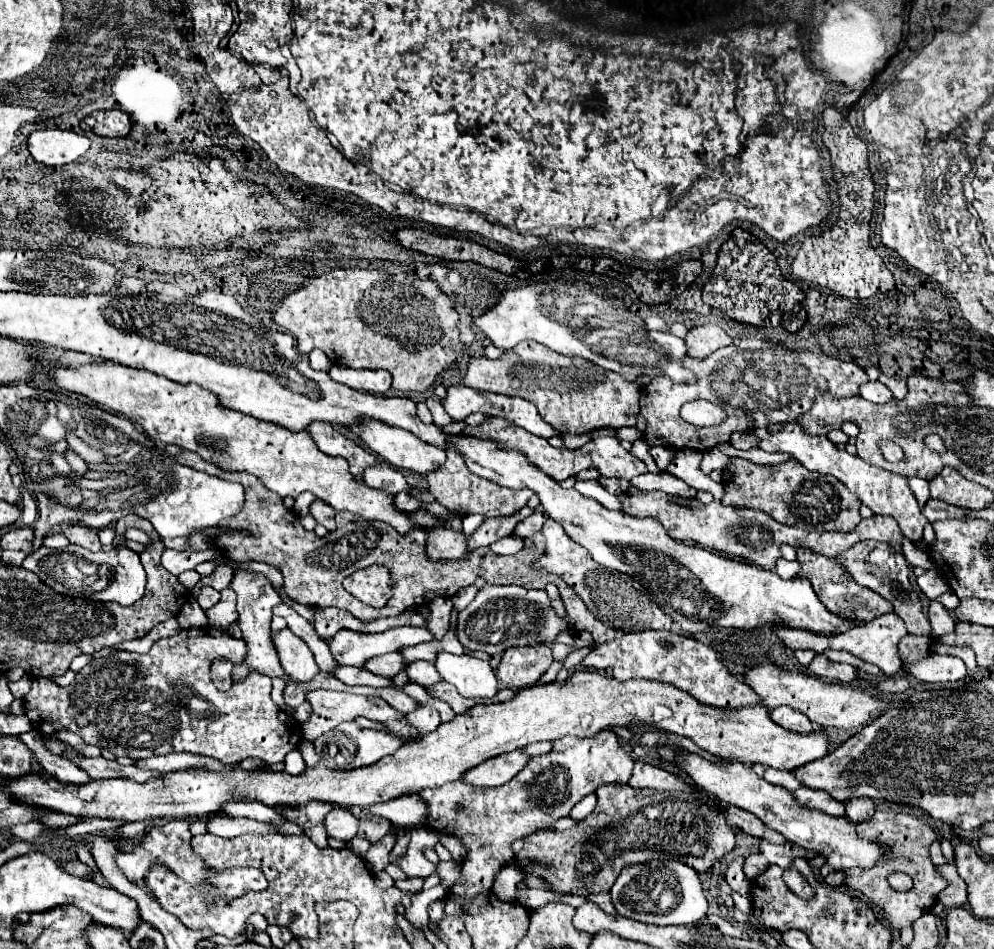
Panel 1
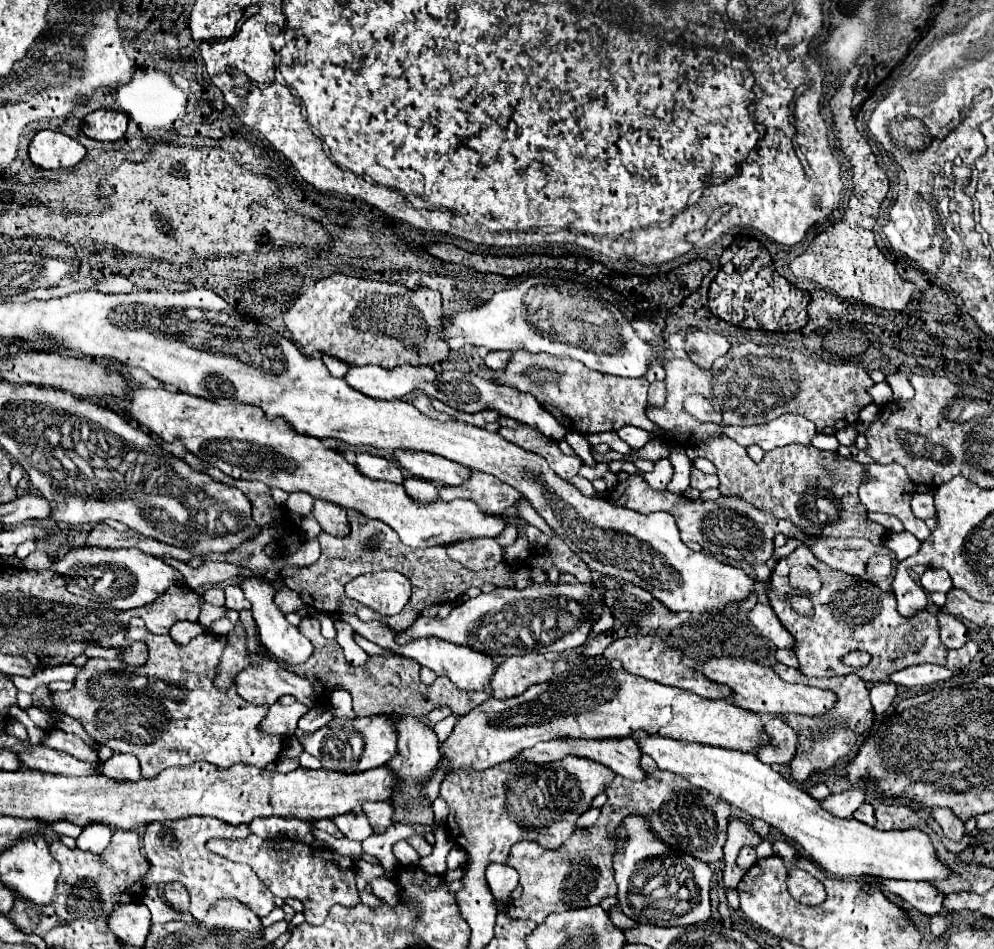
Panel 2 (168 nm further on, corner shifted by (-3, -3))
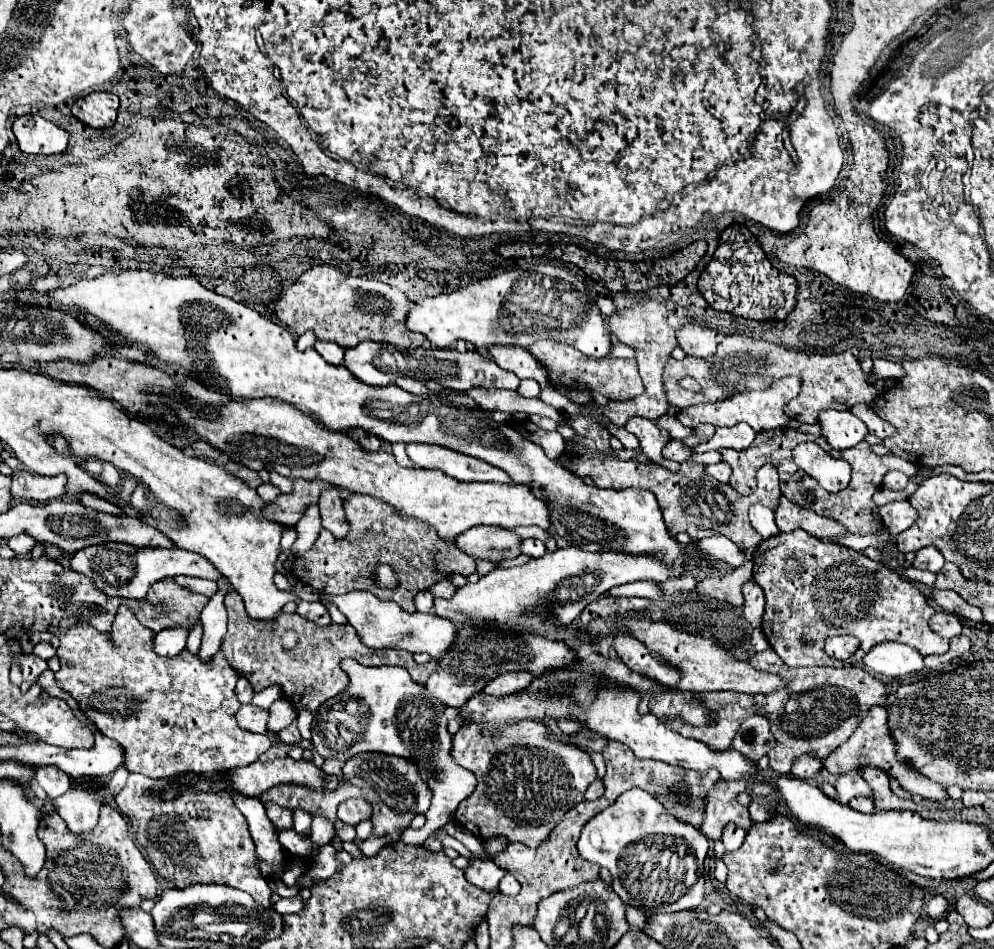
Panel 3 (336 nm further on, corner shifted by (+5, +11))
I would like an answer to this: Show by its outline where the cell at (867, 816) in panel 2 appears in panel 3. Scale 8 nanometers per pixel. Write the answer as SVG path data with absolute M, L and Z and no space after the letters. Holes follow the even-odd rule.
M865 796L853 798L853 800L849 802L849 806L851 806L853 810L859 810L859 812L863 812L863 814L873 814L873 812L875 812L873 800L871 800L871 798L865 798Z

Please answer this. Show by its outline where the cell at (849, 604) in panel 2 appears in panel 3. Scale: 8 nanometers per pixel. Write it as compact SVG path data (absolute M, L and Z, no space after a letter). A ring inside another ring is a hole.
M793 530L763 540L757 546L753 562L753 580L765 592L761 630L771 648L791 668L859 664L867 650L881 642L901 642L913 646L923 656L945 654L949 650L949 640L929 628L929 618L935 614L935 608L927 604L927 598L895 570L869 560L857 550L817 540L805 530ZM789 558L801 562L801 572L795 578L779 576L779 570L783 570L783 564ZM839 634L859 638L861 646L855 656L837 660L825 654L825 638ZM803 638L815 640L815 646L803 646Z

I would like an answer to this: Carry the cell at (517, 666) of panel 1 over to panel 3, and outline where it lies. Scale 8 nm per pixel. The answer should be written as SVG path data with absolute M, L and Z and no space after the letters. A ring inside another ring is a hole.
M511 672L511 674L503 674L503 676L495 678L491 684L487 684L483 688L483 692L489 696L495 696L495 698L503 698L503 696L525 690L531 684L531 680L533 678L527 672Z

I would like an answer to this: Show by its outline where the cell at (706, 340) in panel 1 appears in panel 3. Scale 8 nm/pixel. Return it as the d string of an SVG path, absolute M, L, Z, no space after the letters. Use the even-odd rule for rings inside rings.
M685 324L677 330L677 340L685 354L697 358L709 358L717 346L717 332L697 324Z

